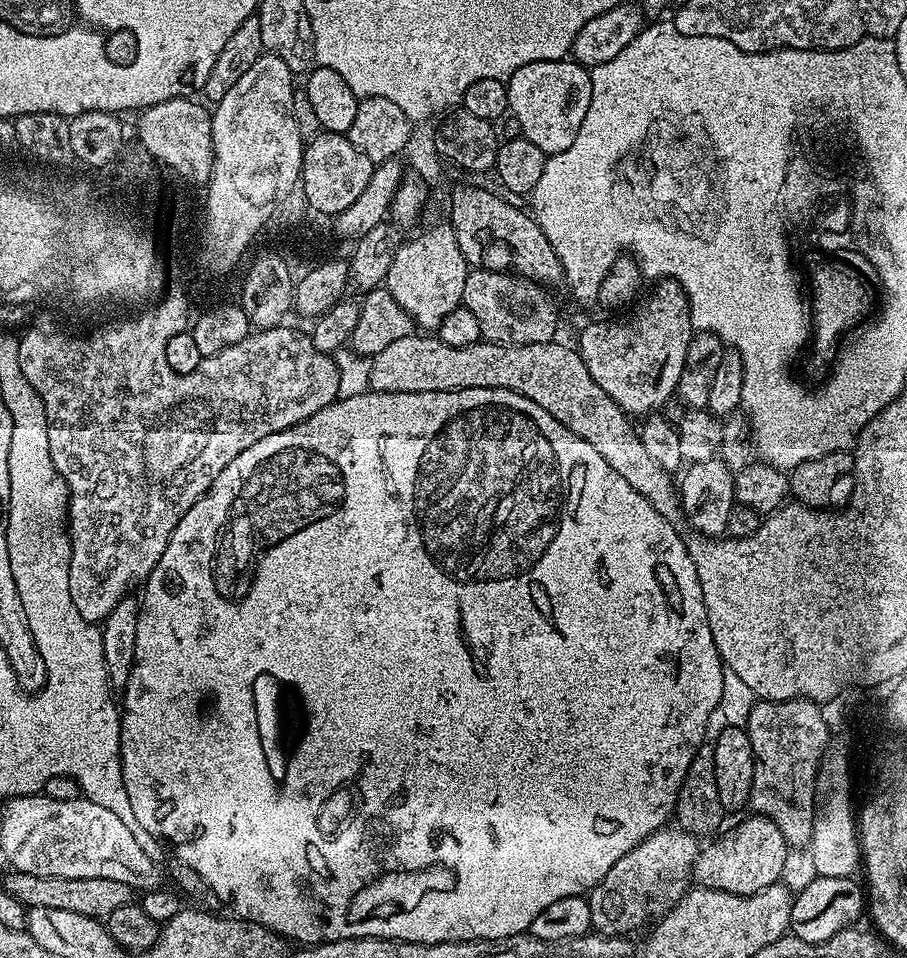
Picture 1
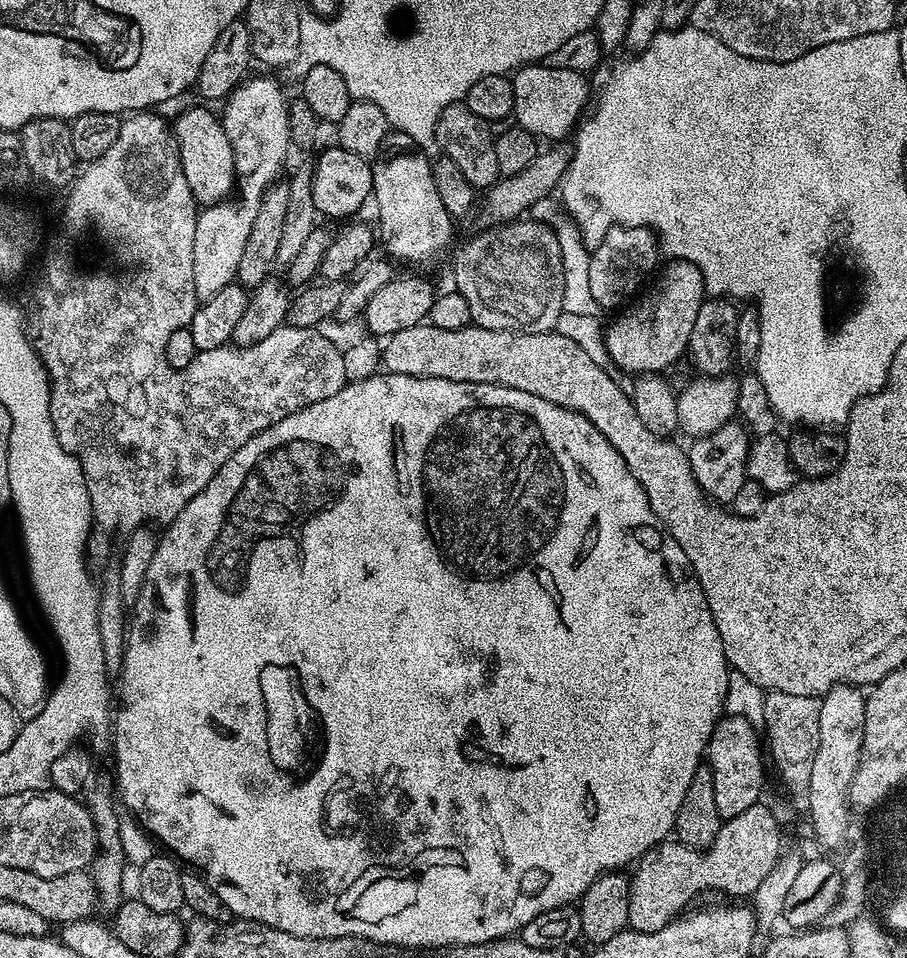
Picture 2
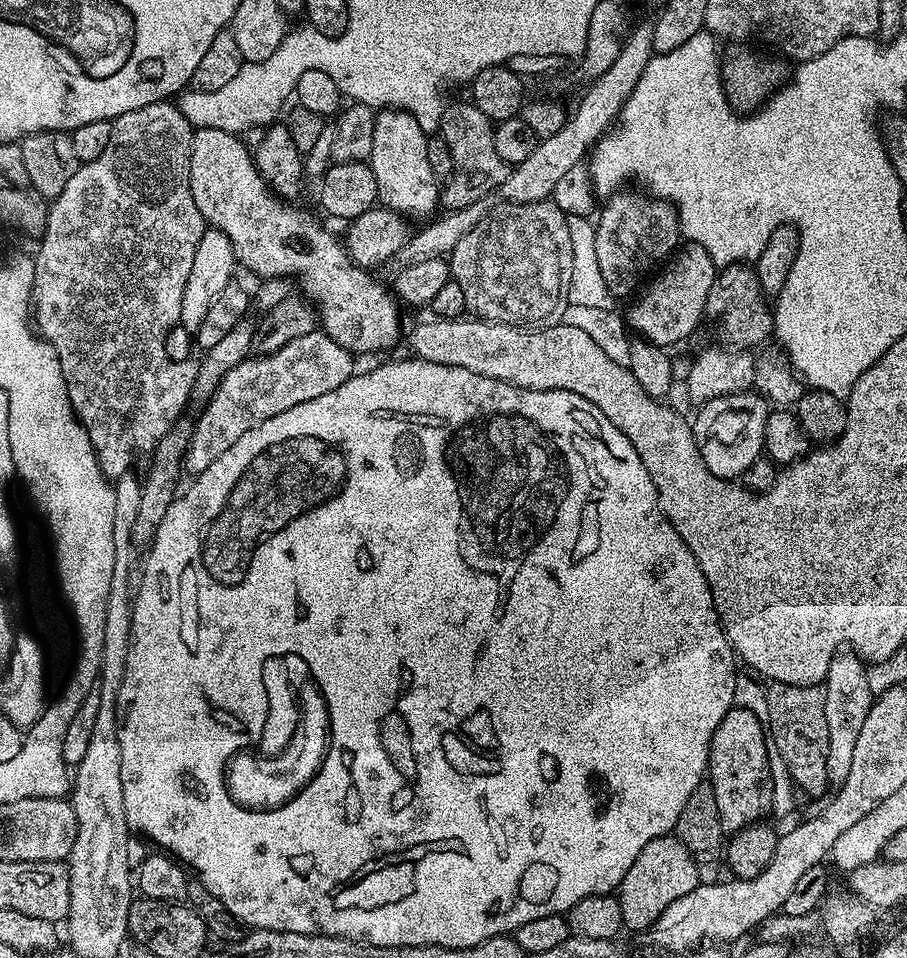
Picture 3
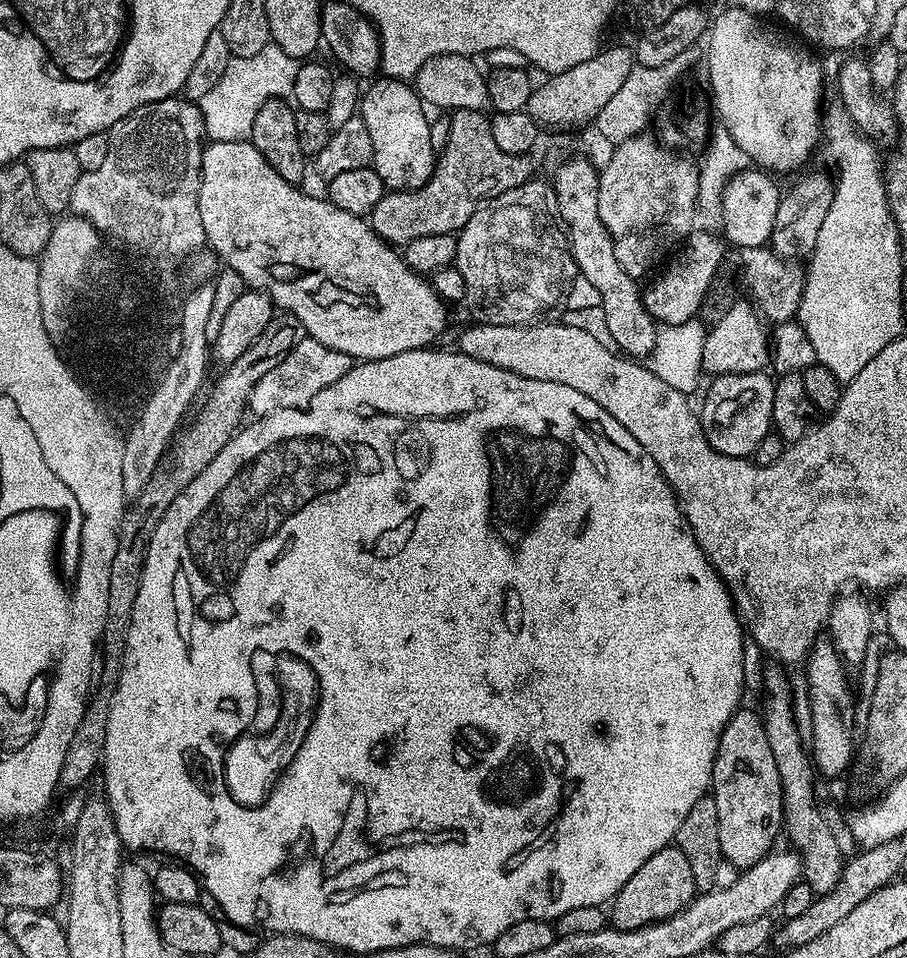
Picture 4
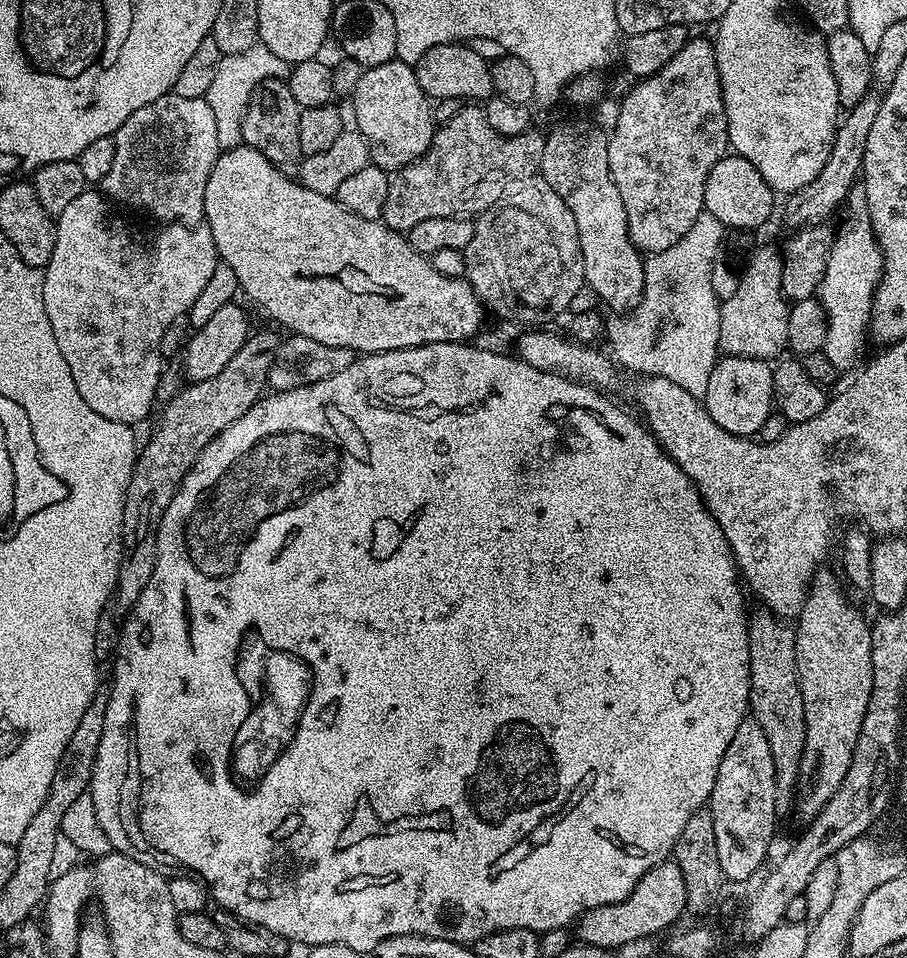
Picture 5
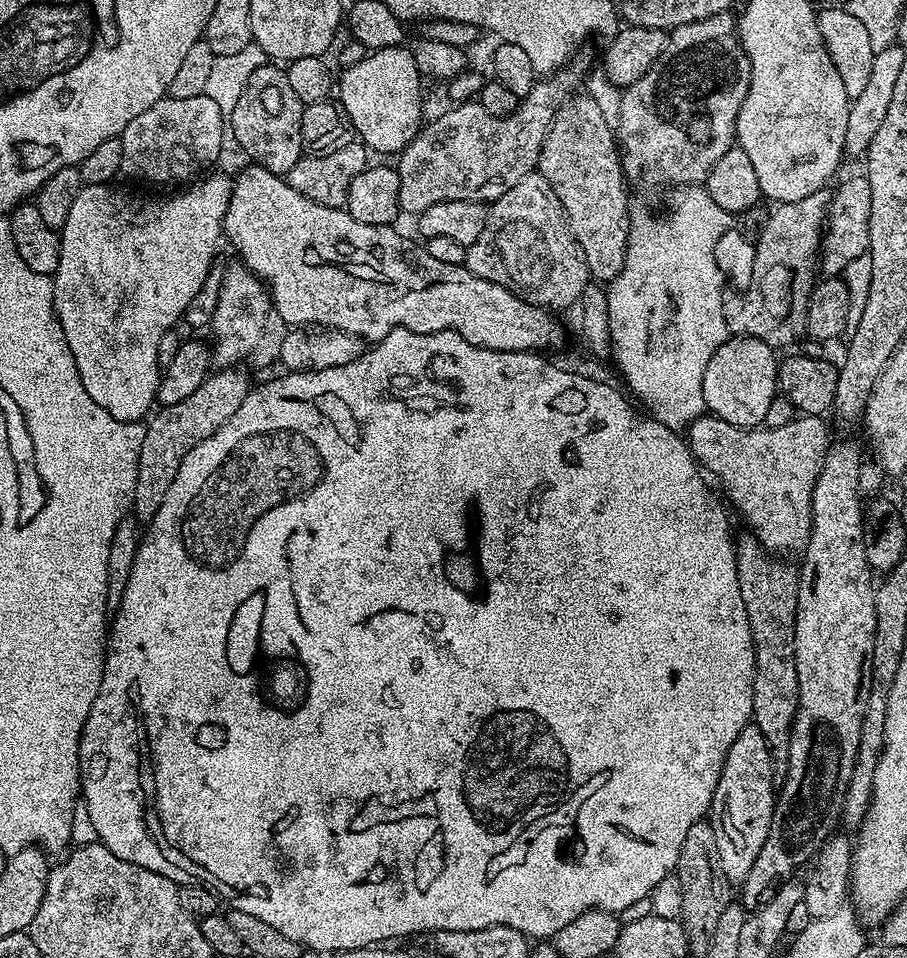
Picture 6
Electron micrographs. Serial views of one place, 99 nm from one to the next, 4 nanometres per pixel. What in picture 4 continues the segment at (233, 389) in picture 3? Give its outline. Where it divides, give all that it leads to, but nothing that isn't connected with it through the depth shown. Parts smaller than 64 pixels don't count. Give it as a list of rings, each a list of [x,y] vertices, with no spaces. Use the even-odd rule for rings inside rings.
[[[305,338],[300,340],[283,356],[267,374],[262,374],[254,386],[254,390],[248,399],[247,411],[253,412],[253,417],[269,416],[278,410],[290,410],[291,408],[303,408],[326,386],[334,386],[342,374],[352,369],[353,359],[351,356],[342,354],[338,350],[330,350],[330,346],[322,346],[322,342]]]

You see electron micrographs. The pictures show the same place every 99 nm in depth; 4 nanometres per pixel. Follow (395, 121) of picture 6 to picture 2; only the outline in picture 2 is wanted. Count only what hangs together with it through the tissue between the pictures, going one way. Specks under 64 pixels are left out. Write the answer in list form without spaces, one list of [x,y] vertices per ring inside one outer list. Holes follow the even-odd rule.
[[[389,131],[384,139],[382,155],[374,164],[371,199],[374,204],[376,200],[376,216],[380,219],[384,248],[393,261],[401,260],[404,264],[432,264],[447,250],[448,243],[452,240],[454,217],[448,213],[446,206],[442,206],[442,198],[438,198],[438,190],[434,187],[432,160],[419,151],[404,132]]]

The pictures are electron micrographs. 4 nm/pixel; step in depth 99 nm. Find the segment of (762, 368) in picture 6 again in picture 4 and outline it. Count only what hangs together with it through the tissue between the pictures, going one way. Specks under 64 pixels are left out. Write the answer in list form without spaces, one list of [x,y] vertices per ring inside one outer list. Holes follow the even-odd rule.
[[[767,371],[751,372],[750,374],[726,374],[717,376],[711,381],[708,393],[704,396],[704,405],[698,408],[700,428],[704,432],[708,444],[716,452],[724,456],[739,456],[748,458],[755,453],[758,442],[766,438],[772,428],[772,407],[774,406],[774,390],[776,389],[773,377],[768,377]]]

